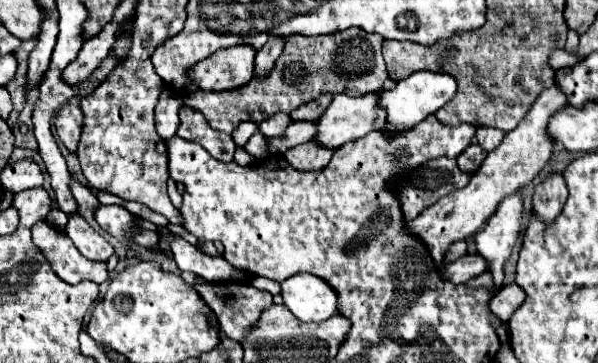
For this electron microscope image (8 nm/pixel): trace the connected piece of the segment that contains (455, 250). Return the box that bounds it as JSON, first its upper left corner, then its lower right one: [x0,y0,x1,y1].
[445,241,467,263]

